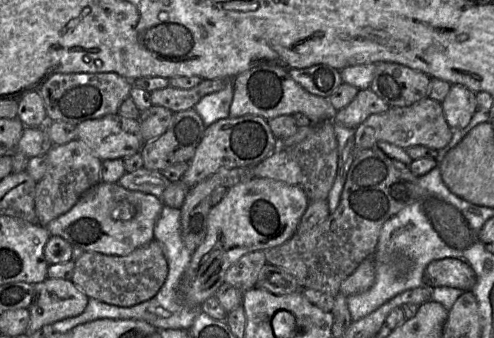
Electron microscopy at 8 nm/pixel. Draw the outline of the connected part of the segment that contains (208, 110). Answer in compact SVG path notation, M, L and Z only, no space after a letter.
M227 80L224 89L204 96L194 109L207 127L214 122L229 117L229 110L233 99L233 81Z

